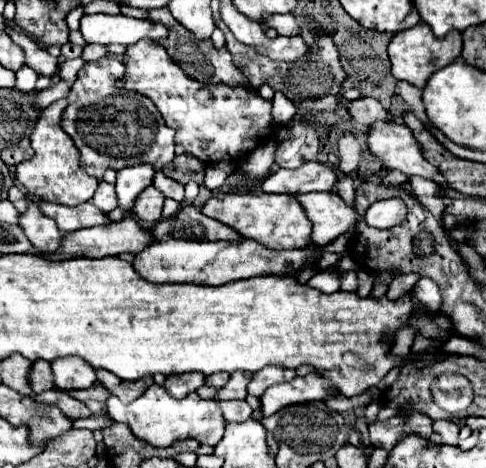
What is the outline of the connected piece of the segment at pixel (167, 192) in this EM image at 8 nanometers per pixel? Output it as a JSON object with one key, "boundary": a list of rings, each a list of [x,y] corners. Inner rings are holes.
{"boundary":[[[161,171],[155,175],[155,181],[153,181],[153,187],[157,187],[165,197],[171,197],[175,201],[183,201],[183,185],[169,179],[167,175],[163,175]]]}

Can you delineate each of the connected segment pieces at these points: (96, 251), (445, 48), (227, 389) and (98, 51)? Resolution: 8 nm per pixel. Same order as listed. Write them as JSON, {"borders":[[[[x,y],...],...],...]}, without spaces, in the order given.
{"borders":[[[[123,219],[111,225],[65,233],[57,253],[69,257],[109,257],[121,255],[125,251],[139,253],[149,243],[149,231],[141,229],[135,219]]],[[[419,23],[413,29],[405,29],[401,33],[395,33],[395,37],[389,43],[389,59],[393,63],[393,77],[423,89],[427,79],[435,71],[439,71],[441,67],[453,63],[461,55],[461,47],[463,47],[463,41],[461,41],[459,31],[447,33],[443,39],[439,39],[439,37],[433,35],[429,25],[425,25],[425,23]]],[[[231,373],[227,385],[219,389],[219,399],[245,399],[247,397],[247,383],[251,379],[251,373]]],[[[89,45],[83,49],[83,55],[81,59],[83,61],[93,61],[93,59],[99,59],[99,57],[105,57],[109,51],[103,47],[103,45]]]]}

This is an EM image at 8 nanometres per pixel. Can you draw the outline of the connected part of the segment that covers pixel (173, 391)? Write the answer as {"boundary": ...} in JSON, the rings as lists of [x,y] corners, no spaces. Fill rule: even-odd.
{"boundary":[[[181,373],[181,375],[167,377],[165,379],[165,389],[167,389],[169,395],[181,399],[181,397],[197,391],[203,383],[205,383],[203,373]]]}

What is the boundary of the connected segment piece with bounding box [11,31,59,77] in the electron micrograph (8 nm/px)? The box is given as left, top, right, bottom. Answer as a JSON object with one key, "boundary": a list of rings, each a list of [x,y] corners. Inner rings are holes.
{"boundary":[[[11,31],[11,39],[25,51],[25,65],[31,67],[37,75],[53,77],[59,71],[59,61],[51,57],[45,49],[41,49],[35,39],[19,31]]]}

